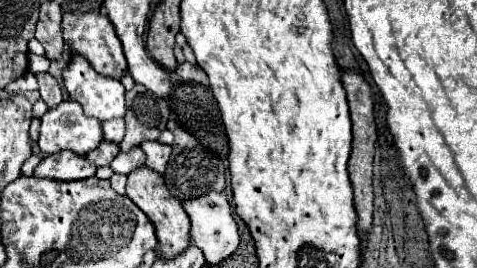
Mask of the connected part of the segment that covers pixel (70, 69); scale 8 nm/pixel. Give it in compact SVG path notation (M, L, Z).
M72 55L70 63L62 69L62 79L68 95L78 101L88 117L96 117L100 121L106 119L118 119L126 115L126 101L124 101L124 85L118 79L112 77L102 77L92 69L92 65L78 55Z

